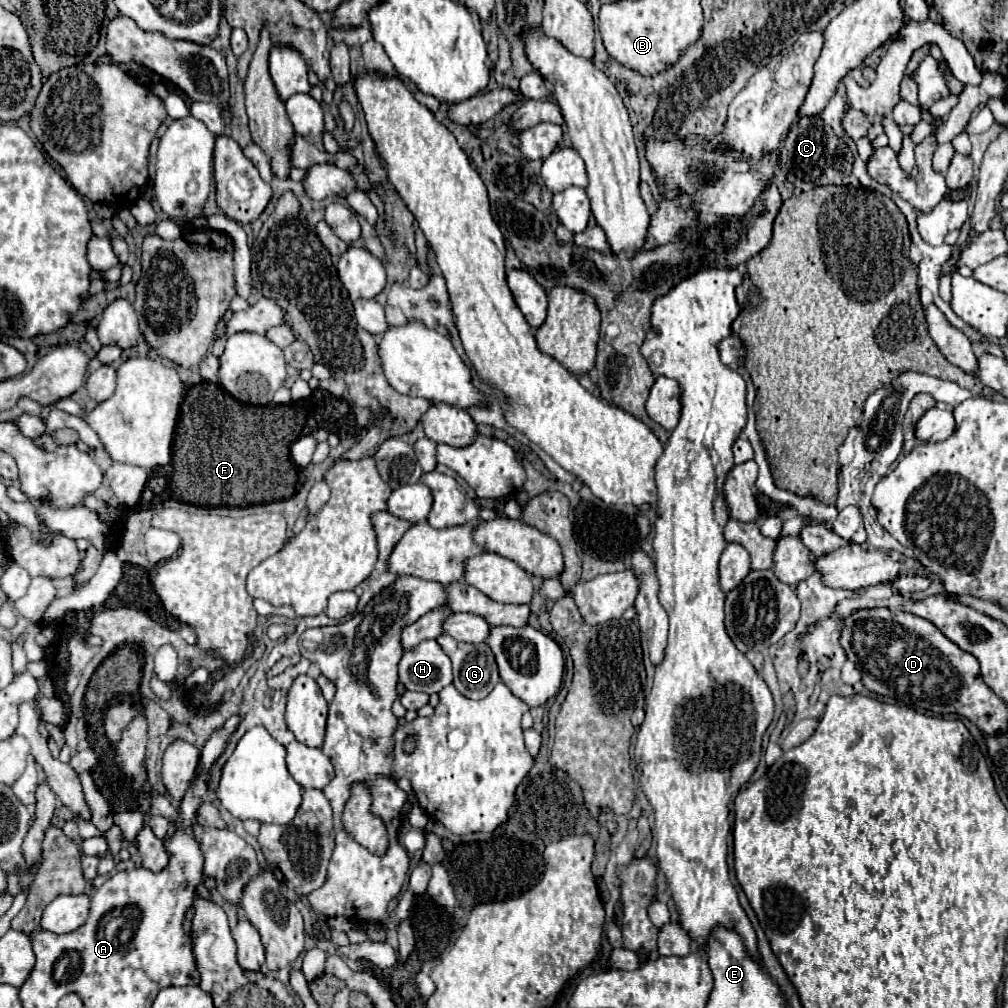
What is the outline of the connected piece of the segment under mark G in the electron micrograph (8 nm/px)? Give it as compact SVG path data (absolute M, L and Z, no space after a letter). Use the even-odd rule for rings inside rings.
M440 635L438 645L442 647L442 651L450 657L452 667L454 667L454 687L458 689L458 693L462 693L468 699L484 699L486 695L490 695L490 691L494 689L494 685L500 681L498 669L496 669L496 661L492 655L492 649L486 643L478 643L476 647L472 643L462 643L452 639L450 635Z

